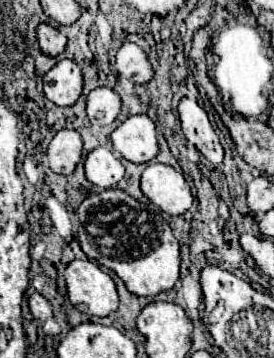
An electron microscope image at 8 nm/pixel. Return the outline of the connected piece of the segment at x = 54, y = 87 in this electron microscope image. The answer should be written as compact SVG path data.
M59 60L47 74L43 82L45 96L57 106L71 106L77 102L83 90L81 68L75 60Z

